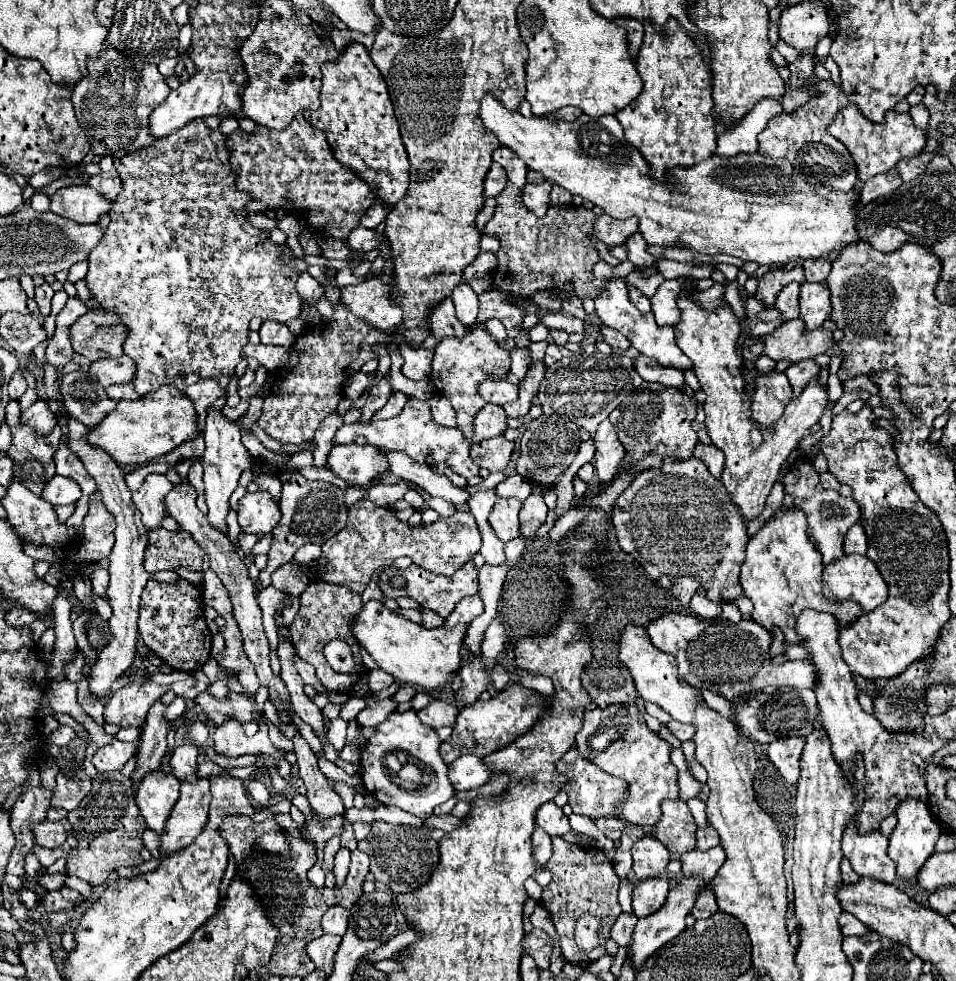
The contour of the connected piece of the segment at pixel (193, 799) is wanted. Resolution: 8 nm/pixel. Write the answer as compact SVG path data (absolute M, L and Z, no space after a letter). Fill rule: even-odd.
M199 778L197 784L181 782L181 796L175 804L165 834L161 834L161 852L177 852L189 846L207 824L209 814L209 778Z

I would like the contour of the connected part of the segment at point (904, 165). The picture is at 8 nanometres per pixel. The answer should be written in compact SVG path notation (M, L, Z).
M923 152L923 156L917 156L915 160L901 160L901 162L895 166L895 168L897 168L897 174L901 176L901 180L903 180L903 182L909 182L909 180L917 178L917 176L927 168L929 156L933 156L933 154Z

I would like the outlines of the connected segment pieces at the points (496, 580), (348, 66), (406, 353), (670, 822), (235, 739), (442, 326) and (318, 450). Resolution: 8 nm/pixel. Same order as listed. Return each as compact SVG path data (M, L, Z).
M507 560L501 566L483 564L479 568L479 596L485 604L483 614L489 620L493 620L495 614L497 614L497 602L499 602L499 596L501 596L501 586L503 586L505 576L507 576L511 566L515 566L515 560Z
M351 44L337 62L323 64L321 108L307 118L311 126L325 132L331 140L333 156L351 168L363 182L377 190L377 198L395 206L409 188L409 160L401 142L399 124L393 114L387 84L371 62L363 44Z
M399 344L399 350L401 350L401 356L405 360L403 368L401 368L405 378L409 378L409 380L427 380L431 376L433 350L425 350L425 348L413 350L407 344Z
M681 798L661 802L661 818L655 824L655 836L669 852L691 852L695 848L695 830L695 820Z
M233 718L223 722L215 730L213 742L215 742L217 752L231 756L231 758L237 758L237 756L243 756L243 754L271 754L275 760L279 760L279 758L285 756L283 750L277 750L269 742L267 728L259 730L253 738L249 738L249 736L245 736L241 722L237 722Z
M451 298L443 300L443 304L439 304L439 308L435 308L429 316L429 324L431 324L431 334L435 338L445 338L445 336L467 336L471 332L469 326L461 324L455 316L455 308Z
M337 412L333 416L327 416L327 420L321 422L321 426L317 428L315 436L313 436L313 466L317 468L323 468L327 464L327 456L329 456L329 450L333 448L333 436L335 432L343 426L343 416L339 416Z

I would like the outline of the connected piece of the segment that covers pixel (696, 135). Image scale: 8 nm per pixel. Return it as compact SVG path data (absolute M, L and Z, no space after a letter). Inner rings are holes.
M669 20L663 30L655 30L651 22L643 22L645 38L637 54L637 72L643 80L643 92L627 108L617 112L617 120L625 130L627 142L635 144L643 158L651 164L655 180L663 180L665 172L675 166L689 166L709 158L717 148L711 70L697 52L695 38L681 30L677 20Z

